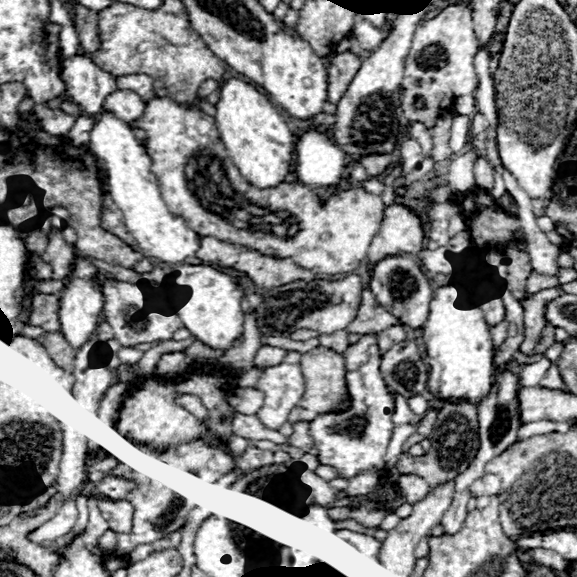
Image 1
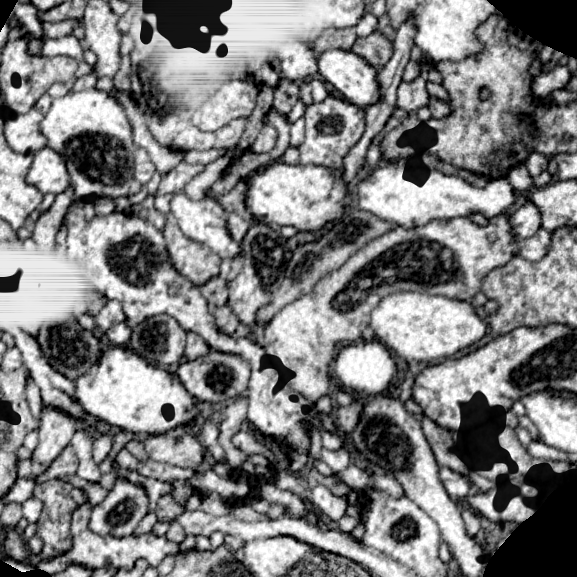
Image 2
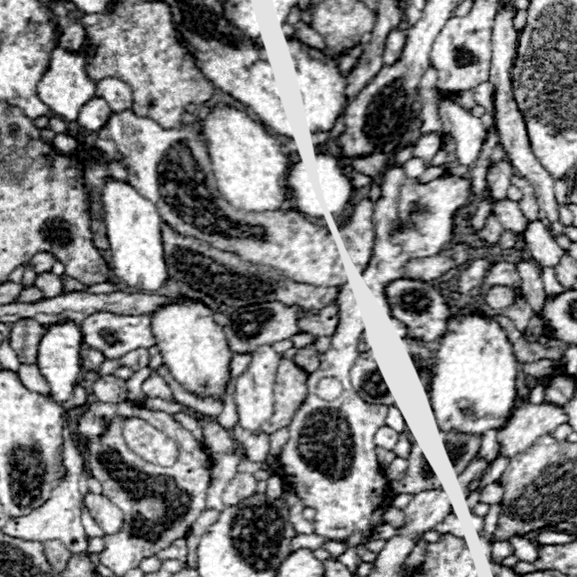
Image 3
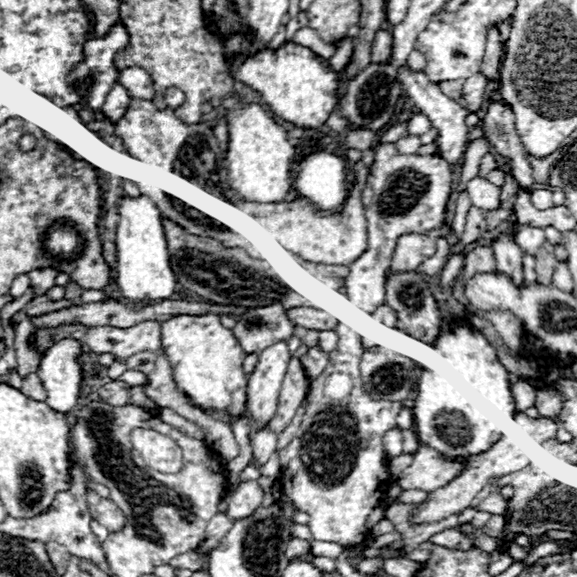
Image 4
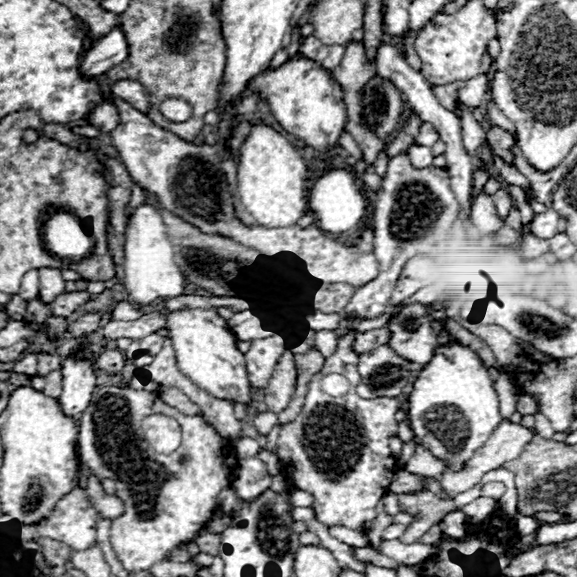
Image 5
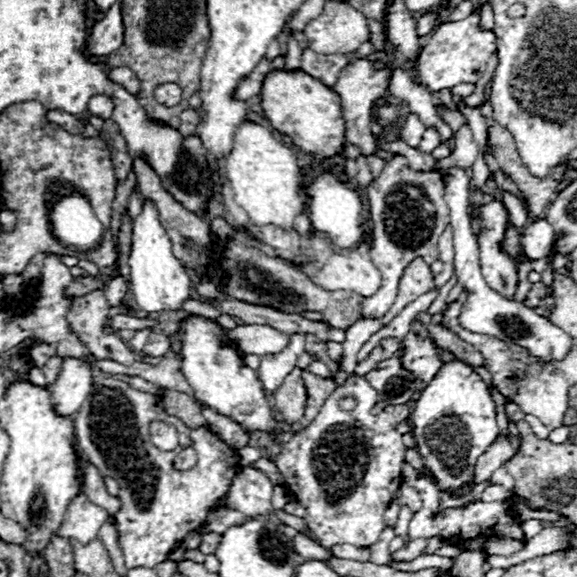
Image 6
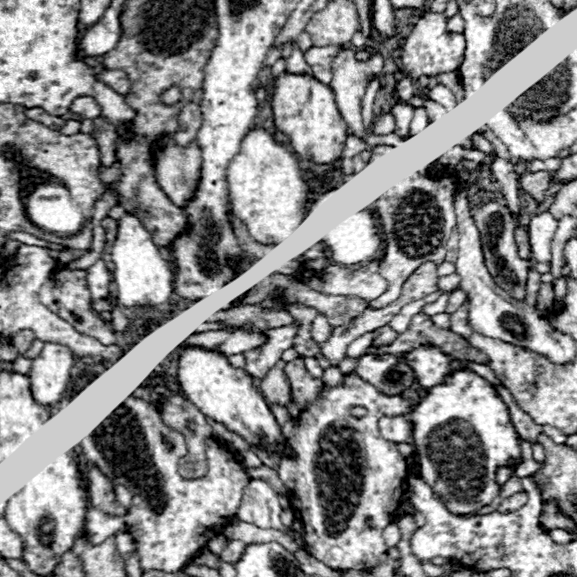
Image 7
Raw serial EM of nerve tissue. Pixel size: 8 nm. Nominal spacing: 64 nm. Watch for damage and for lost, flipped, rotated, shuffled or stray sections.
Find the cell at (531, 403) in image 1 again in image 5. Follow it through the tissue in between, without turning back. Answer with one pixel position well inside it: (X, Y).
(507, 443)

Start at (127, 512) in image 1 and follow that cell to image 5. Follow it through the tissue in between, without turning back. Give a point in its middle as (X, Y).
(110, 506)

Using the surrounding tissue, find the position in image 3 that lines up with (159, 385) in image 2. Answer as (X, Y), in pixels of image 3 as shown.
(453, 344)

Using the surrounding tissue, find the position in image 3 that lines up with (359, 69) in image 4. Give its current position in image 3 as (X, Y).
(373, 78)

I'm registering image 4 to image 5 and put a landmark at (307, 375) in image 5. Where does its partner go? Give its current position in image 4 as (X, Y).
(310, 382)

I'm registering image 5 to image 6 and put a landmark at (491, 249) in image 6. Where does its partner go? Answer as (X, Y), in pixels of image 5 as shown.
(497, 237)

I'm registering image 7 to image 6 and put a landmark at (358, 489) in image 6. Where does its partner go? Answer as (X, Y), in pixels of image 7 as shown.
(358, 508)

